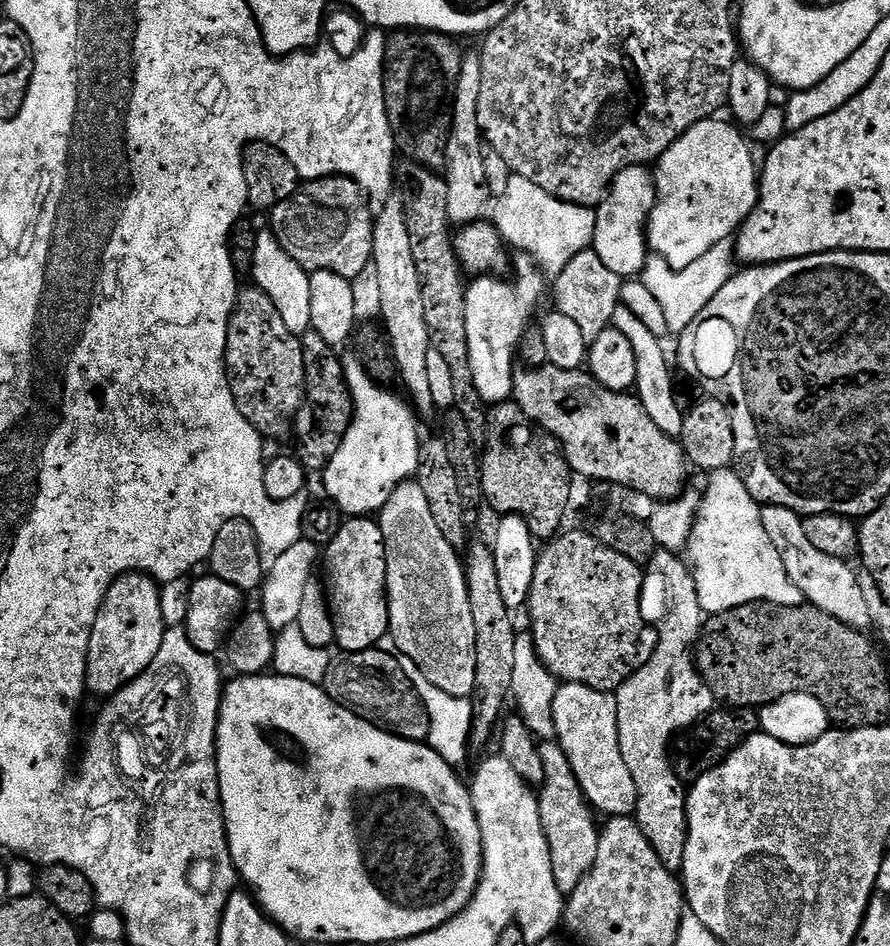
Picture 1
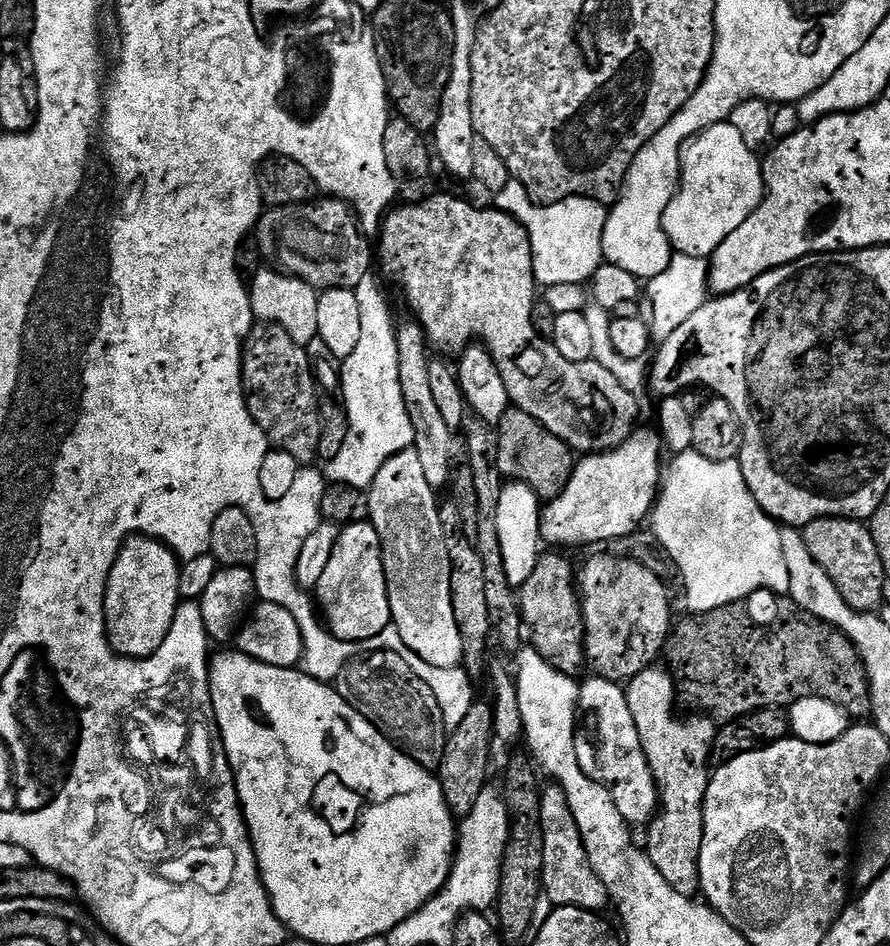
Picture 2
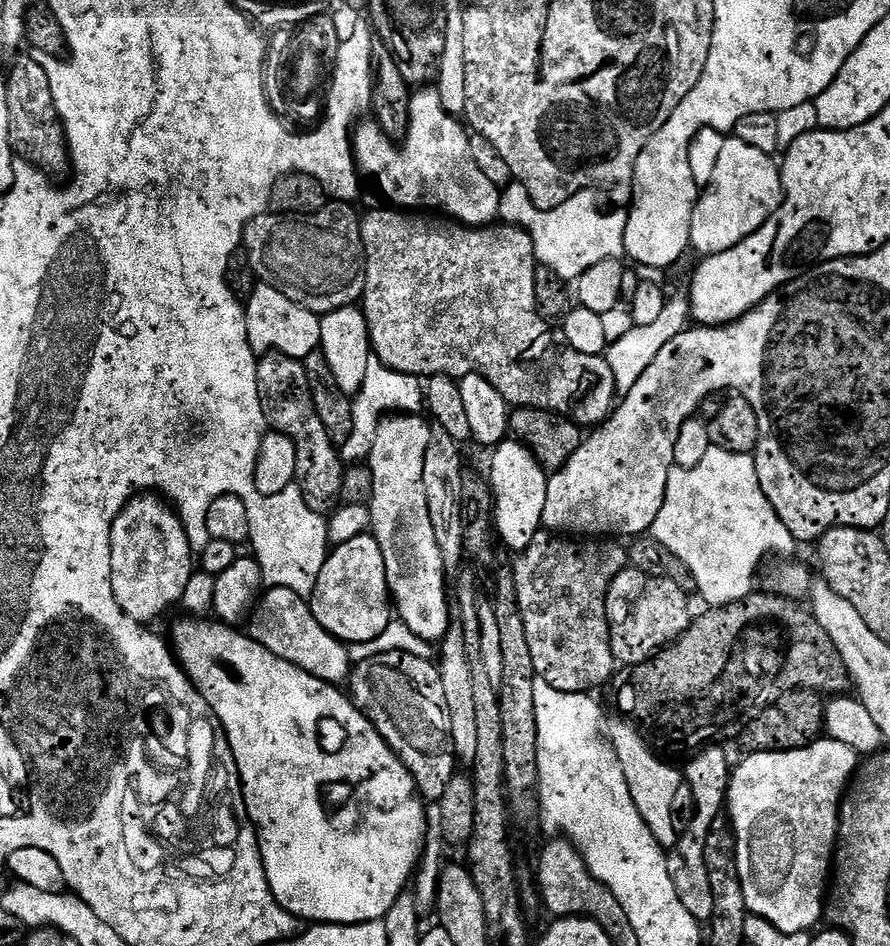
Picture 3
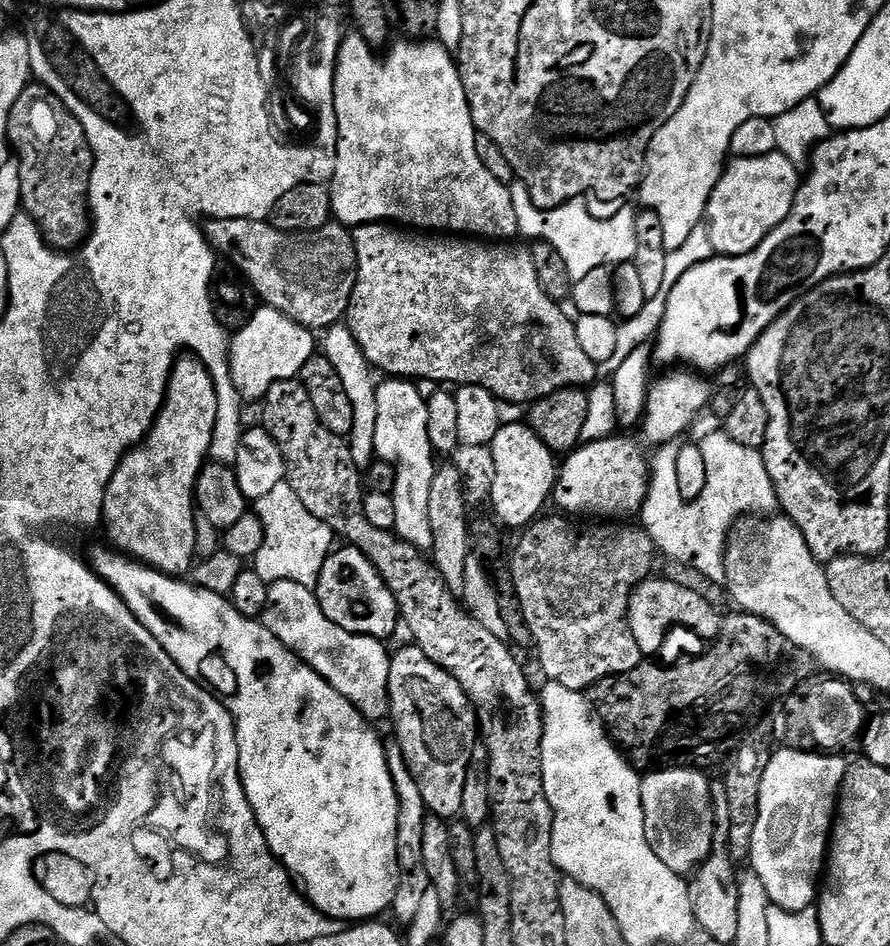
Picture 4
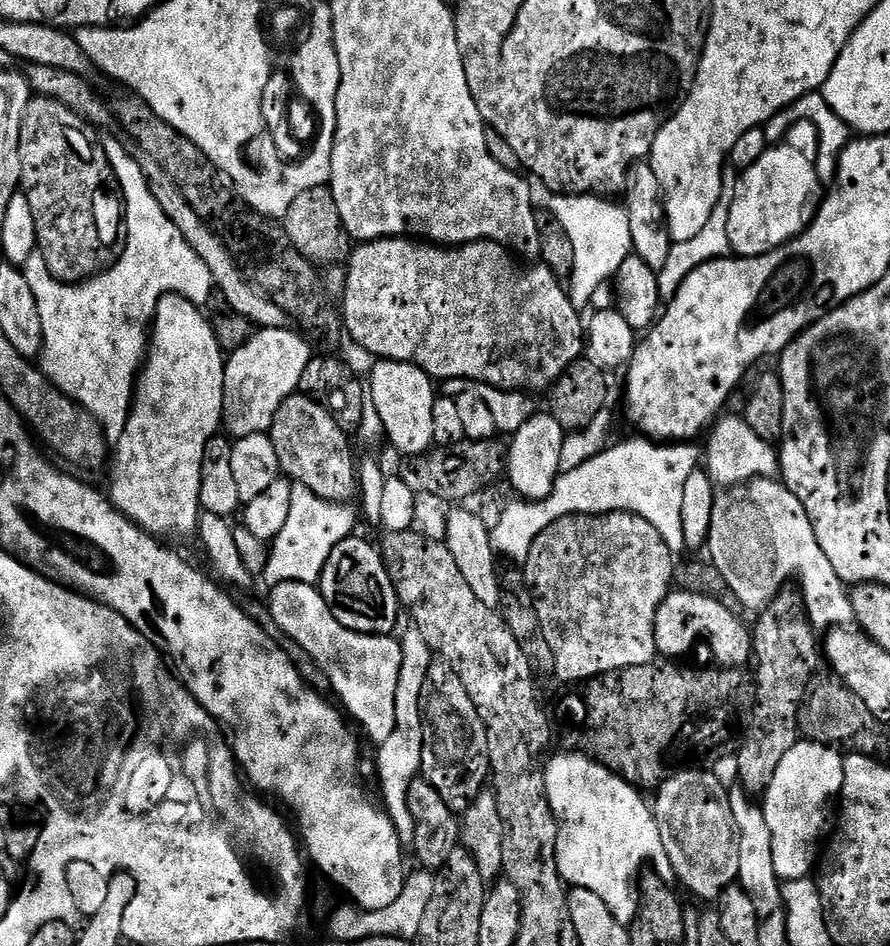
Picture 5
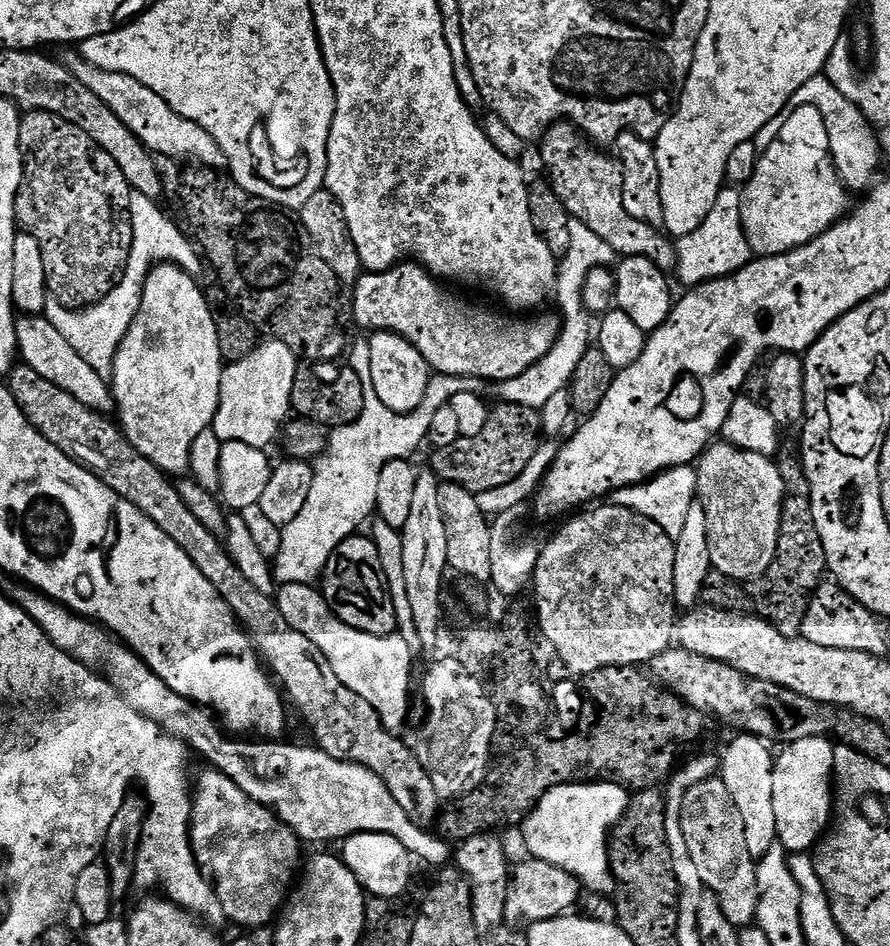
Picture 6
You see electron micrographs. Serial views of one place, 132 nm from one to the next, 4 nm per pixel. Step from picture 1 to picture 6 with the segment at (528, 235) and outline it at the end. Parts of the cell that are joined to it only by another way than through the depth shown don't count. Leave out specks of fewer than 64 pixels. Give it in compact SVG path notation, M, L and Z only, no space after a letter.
M573 223L570 230L570 250L559 261L554 289L554 296L555 299L558 298L560 306L558 310L562 319L560 336L550 352L529 370L526 370L525 374L520 374L518 378L499 381L493 385L497 401L528 406L528 408L541 411L555 394L565 391L565 388L571 383L578 362L582 360L582 355L588 352L592 342L590 341L589 320L591 317L584 306L584 287L587 284L587 278L596 269L603 269L605 266L611 265L613 260L614 253L605 240L598 238L598 234L594 234L584 224Z

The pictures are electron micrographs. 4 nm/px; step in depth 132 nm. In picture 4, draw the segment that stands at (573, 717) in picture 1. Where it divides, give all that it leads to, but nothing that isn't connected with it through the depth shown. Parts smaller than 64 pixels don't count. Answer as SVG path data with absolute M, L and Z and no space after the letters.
M665 767L652 770L640 782L642 804L646 818L648 838L652 848L670 866L670 870L681 874L695 873L704 860L712 853L713 833L708 833L710 809L713 807L713 785L703 775L703 771L694 768Z

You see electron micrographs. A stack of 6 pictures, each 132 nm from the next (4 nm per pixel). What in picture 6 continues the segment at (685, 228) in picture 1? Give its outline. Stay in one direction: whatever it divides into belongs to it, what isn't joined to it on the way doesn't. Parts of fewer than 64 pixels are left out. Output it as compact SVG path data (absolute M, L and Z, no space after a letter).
M797 107L797 112L781 126L780 132L784 137L776 140L768 149L763 149L762 155L757 159L756 169L748 183L743 185L742 195L738 203L742 214L742 226L757 257L783 256L787 252L793 252L796 248L802 248L812 240L817 240L824 233L831 231L833 227L845 219L849 211L849 189L844 187L844 181L840 179L835 164L826 147L828 135L826 124L822 118L813 114L807 107Z

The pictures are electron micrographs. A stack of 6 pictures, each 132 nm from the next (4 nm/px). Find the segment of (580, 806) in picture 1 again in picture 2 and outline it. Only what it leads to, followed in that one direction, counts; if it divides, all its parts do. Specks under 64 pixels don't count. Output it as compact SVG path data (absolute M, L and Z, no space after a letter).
M559 786L544 788L540 792L541 802L541 828L543 841L543 895L549 905L561 908L562 906L574 906L575 908L585 908L587 912L597 914L603 913L604 907L609 907L610 897L602 878L594 874L594 866L590 864L590 858L586 854L586 846L582 842L582 834L578 830L578 822L574 822L574 814L570 810L570 802L566 802L566 794Z

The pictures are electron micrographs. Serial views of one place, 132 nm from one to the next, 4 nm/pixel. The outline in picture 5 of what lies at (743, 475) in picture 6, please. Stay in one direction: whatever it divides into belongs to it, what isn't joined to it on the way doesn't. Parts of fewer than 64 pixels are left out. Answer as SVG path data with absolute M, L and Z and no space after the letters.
M757 478L721 491L710 518L706 552L711 564L722 570L722 578L730 582L730 590L734 590L745 609L767 608L787 585L784 583L797 576L808 584L802 595L814 629L831 630L853 623L849 589L838 578L834 566L830 566L830 558L822 554L802 502L779 479Z

